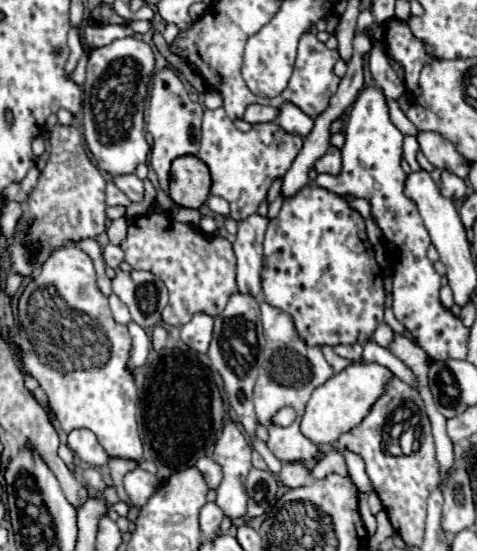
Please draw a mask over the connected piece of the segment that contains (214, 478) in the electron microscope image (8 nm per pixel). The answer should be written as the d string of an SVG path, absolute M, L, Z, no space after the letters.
M201 458L201 460L197 460L195 466L203 472L205 482L209 484L209 488L217 488L219 486L219 482L223 478L223 470L213 458Z

